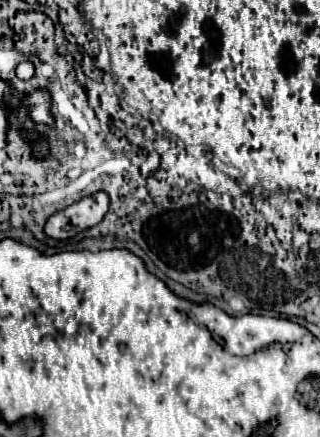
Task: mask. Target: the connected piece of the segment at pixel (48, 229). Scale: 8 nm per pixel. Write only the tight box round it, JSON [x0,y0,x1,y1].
[44,191,110,241]

